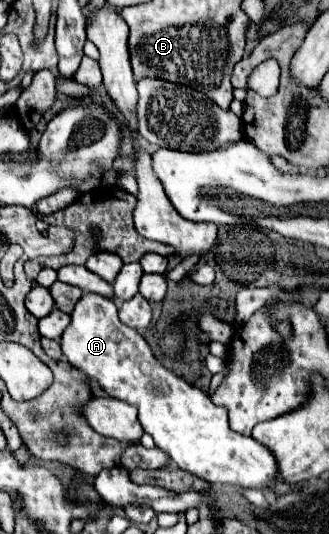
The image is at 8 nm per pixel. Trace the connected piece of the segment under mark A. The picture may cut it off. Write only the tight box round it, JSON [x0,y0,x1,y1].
[60,293,276,489]

